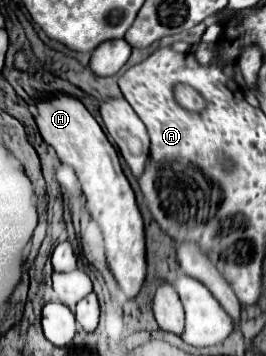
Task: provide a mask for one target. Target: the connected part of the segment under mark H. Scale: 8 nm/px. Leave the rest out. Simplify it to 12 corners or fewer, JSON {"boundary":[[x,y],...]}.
{"boundary":[[75,96],[37,100],[39,134],[73,166],[129,298],[145,226],[115,148]]}

